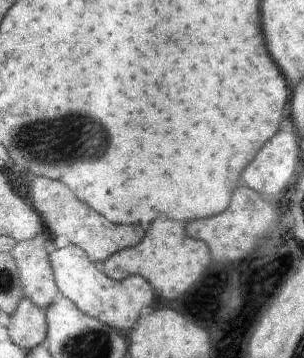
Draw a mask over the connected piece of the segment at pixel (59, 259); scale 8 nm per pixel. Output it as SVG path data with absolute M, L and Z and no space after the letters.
M69 244L62 249L51 247L49 258L60 293L75 302L86 314L105 322L105 325L113 326L113 329L120 329L122 332L131 329L139 319L141 309L153 303L154 287L151 287L143 276L136 275L124 280L114 280L78 245Z

